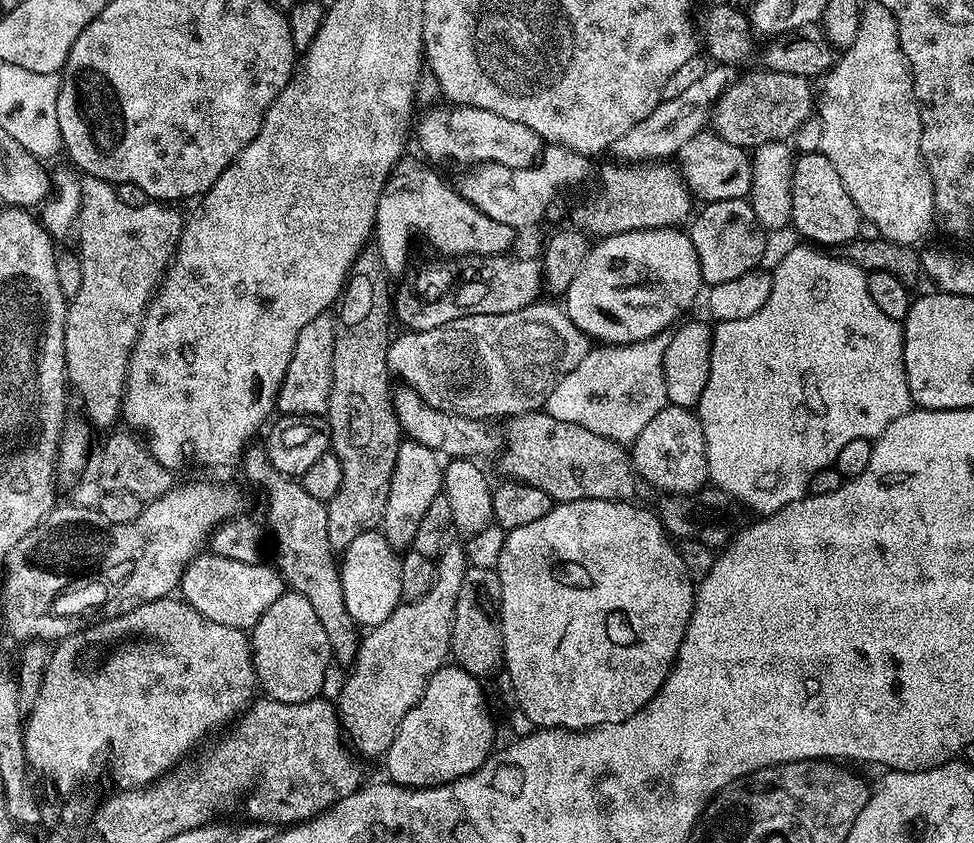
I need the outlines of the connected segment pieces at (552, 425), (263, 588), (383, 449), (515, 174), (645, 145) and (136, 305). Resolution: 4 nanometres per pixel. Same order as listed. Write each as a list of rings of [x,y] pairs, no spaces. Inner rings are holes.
[[[537,410],[521,416],[513,416],[502,428],[502,451],[499,453],[500,468],[505,477],[513,481],[538,486],[538,490],[546,490],[553,502],[565,504],[579,500],[623,500],[633,499],[638,477],[632,470],[632,461],[625,445],[617,444],[610,438],[602,438],[602,434],[594,434],[594,430],[586,430],[586,426],[574,426],[574,422],[562,422]]]
[[[201,554],[184,568],[178,592],[184,603],[202,614],[205,620],[218,622],[218,626],[251,630],[255,628],[263,612],[270,610],[270,606],[274,606],[274,602],[286,591],[284,577],[271,563],[268,564],[236,562],[231,558]]]
[[[369,246],[364,248],[363,251],[360,252],[358,258],[355,259],[354,263],[352,263],[351,270],[349,272],[349,277],[345,281],[345,288],[340,293],[340,297],[337,300],[336,307],[334,310],[334,317],[333,320],[335,322],[334,326],[334,347],[333,347],[333,361],[331,363],[331,388],[330,388],[330,398],[328,399],[328,411],[326,413],[326,427],[328,430],[328,435],[330,437],[330,450],[336,456],[340,466],[342,468],[342,482],[340,483],[340,489],[338,490],[338,494],[334,494],[334,498],[330,501],[327,501],[328,505],[328,517],[326,518],[326,534],[328,535],[328,545],[332,548],[333,553],[340,554],[343,553],[343,550],[346,546],[350,546],[350,542],[354,542],[354,538],[358,538],[358,534],[366,534],[367,532],[371,532],[373,530],[379,529],[381,527],[383,518],[384,518],[384,511],[386,510],[386,494],[390,494],[390,478],[392,477],[393,470],[394,470],[394,462],[398,456],[398,450],[400,449],[402,443],[402,433],[400,430],[400,424],[396,421],[396,411],[392,409],[392,385],[390,386],[390,382],[392,383],[392,376],[388,370],[388,346],[389,346],[389,339],[386,338],[386,326],[388,324],[388,316],[390,320],[390,315],[392,312],[392,298],[389,292],[388,296],[388,283],[390,283],[390,277],[385,270],[384,263],[381,260],[381,254],[374,246]]]
[[[547,145],[531,168],[510,168],[501,164],[479,164],[467,169],[458,191],[488,218],[505,223],[516,232],[536,225],[544,216],[558,190],[587,178],[591,161],[560,145]]]
[[[716,64],[709,67],[708,72],[698,78],[698,82],[678,94],[678,98],[661,99],[660,105],[650,110],[650,114],[646,114],[646,118],[642,118],[638,126],[626,130],[626,134],[622,134],[622,138],[612,144],[611,155],[616,155],[613,157],[620,162],[664,162],[670,158],[667,156],[675,157],[682,150],[682,146],[690,142],[690,138],[709,127],[710,109],[732,83],[732,72],[729,65]]]
[[[81,175],[80,189],[82,190],[82,202],[80,203],[80,219],[78,221],[78,236],[80,232],[78,255],[80,265],[82,266],[82,286],[78,289],[78,294],[74,294],[74,298],[68,306],[68,313],[66,314],[66,326],[64,327],[64,371],[71,391],[73,388],[80,395],[80,400],[84,403],[84,412],[89,420],[96,426],[110,426],[116,420],[118,422],[122,414],[124,379],[128,377],[128,354],[131,352],[134,342],[140,333],[140,327],[144,321],[144,311],[148,309],[148,303],[155,296],[161,280],[164,279],[164,273],[168,271],[168,265],[172,263],[176,255],[176,247],[180,241],[181,234],[184,233],[186,220],[183,215],[180,217],[180,212],[176,209],[179,207],[169,206],[164,202],[149,202],[137,208],[126,206],[126,202],[122,202],[122,198],[118,198],[115,187],[109,184],[107,180],[103,180],[97,176]]]

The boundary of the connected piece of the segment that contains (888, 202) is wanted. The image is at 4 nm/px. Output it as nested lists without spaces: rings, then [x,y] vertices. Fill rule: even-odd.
[[[872,2],[872,4],[865,3],[862,8],[862,15],[860,18],[860,25],[858,26],[858,34],[854,34],[854,42],[850,47],[843,49],[839,53],[838,59],[833,63],[832,67],[828,69],[826,75],[823,77],[822,83],[824,85],[818,88],[818,116],[820,112],[820,144],[818,144],[819,151],[824,153],[826,158],[830,158],[830,166],[834,166],[834,170],[838,170],[838,178],[842,178],[842,186],[846,186],[846,194],[850,194],[850,198],[854,198],[854,206],[858,206],[861,217],[865,221],[868,220],[877,228],[879,235],[883,239],[890,242],[898,242],[899,244],[911,244],[913,246],[919,245],[919,240],[931,230],[932,224],[934,228],[934,221],[936,220],[936,207],[934,206],[934,182],[930,178],[930,170],[926,166],[926,162],[922,158],[922,118],[920,117],[920,106],[916,102],[916,95],[912,89],[912,70],[908,66],[908,59],[904,56],[904,51],[900,48],[900,39],[898,38],[898,26],[894,14],[890,14],[890,10],[886,6],[882,6],[879,2]]]

